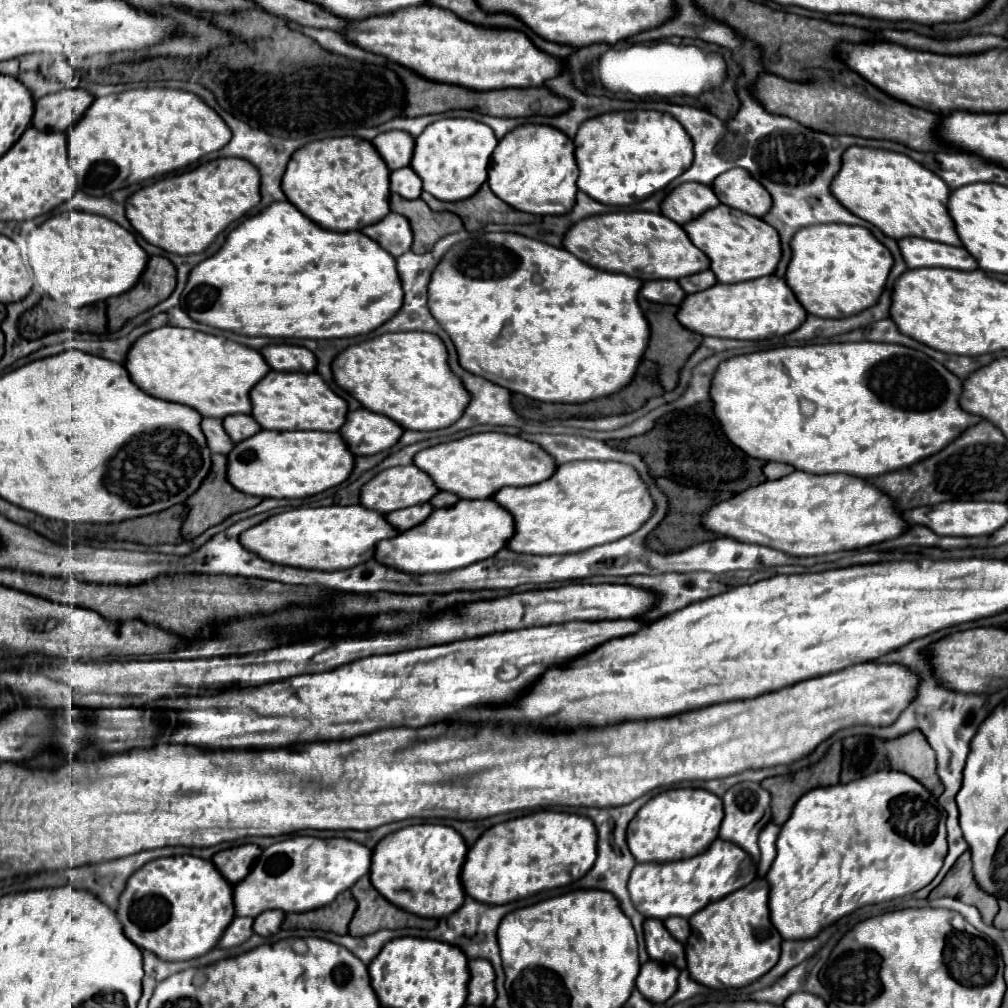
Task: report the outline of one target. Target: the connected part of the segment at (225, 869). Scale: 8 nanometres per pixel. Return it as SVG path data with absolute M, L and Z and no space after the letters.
M243 844L217 852L211 858L211 862L215 864L215 868L219 868L219 872L223 872L223 876L227 876L227 880L231 880L231 884L237 884L249 874L251 864L259 854L261 854L259 846Z

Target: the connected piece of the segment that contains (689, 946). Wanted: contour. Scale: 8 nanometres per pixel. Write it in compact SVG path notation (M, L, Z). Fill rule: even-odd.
M755 878L739 892L709 904L689 918L691 936L685 944L689 976L707 988L743 988L767 974L779 960L781 936L769 920L769 886L765 878Z

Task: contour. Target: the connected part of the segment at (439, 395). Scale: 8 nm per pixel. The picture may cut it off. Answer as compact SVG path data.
M429 332L381 334L361 344L349 346L333 360L333 374L341 388L353 394L367 410L383 414L399 422L407 430L439 430L455 424L463 416L463 408L471 402L471 394L463 388L459 376L449 368L449 354L443 340Z

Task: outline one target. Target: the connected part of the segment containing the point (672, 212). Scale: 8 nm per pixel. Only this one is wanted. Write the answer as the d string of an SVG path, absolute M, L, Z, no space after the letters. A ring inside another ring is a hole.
M687 182L669 192L661 204L661 212L677 224L687 224L693 218L701 216L705 210L711 210L719 204L713 188L707 184Z

